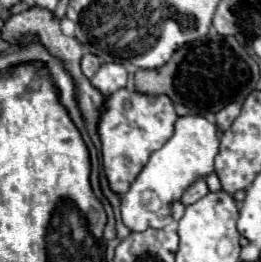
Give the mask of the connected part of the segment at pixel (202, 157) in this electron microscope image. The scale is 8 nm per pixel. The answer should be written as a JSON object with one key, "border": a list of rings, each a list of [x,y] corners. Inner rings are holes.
{"border":[[[186,115],[180,117],[176,121],[176,129],[174,135],[158,149],[152,153],[150,161],[146,163],[146,167],[140,171],[140,175],[136,177],[136,181],[130,185],[130,189],[120,195],[120,211],[122,211],[122,221],[130,231],[146,231],[148,227],[162,229],[173,222],[172,213],[170,213],[170,205],[174,201],[178,201],[182,197],[182,193],[190,187],[190,181],[194,181],[194,177],[206,177],[214,171],[214,157],[218,153],[218,127],[210,121],[206,121],[202,115]]]}

